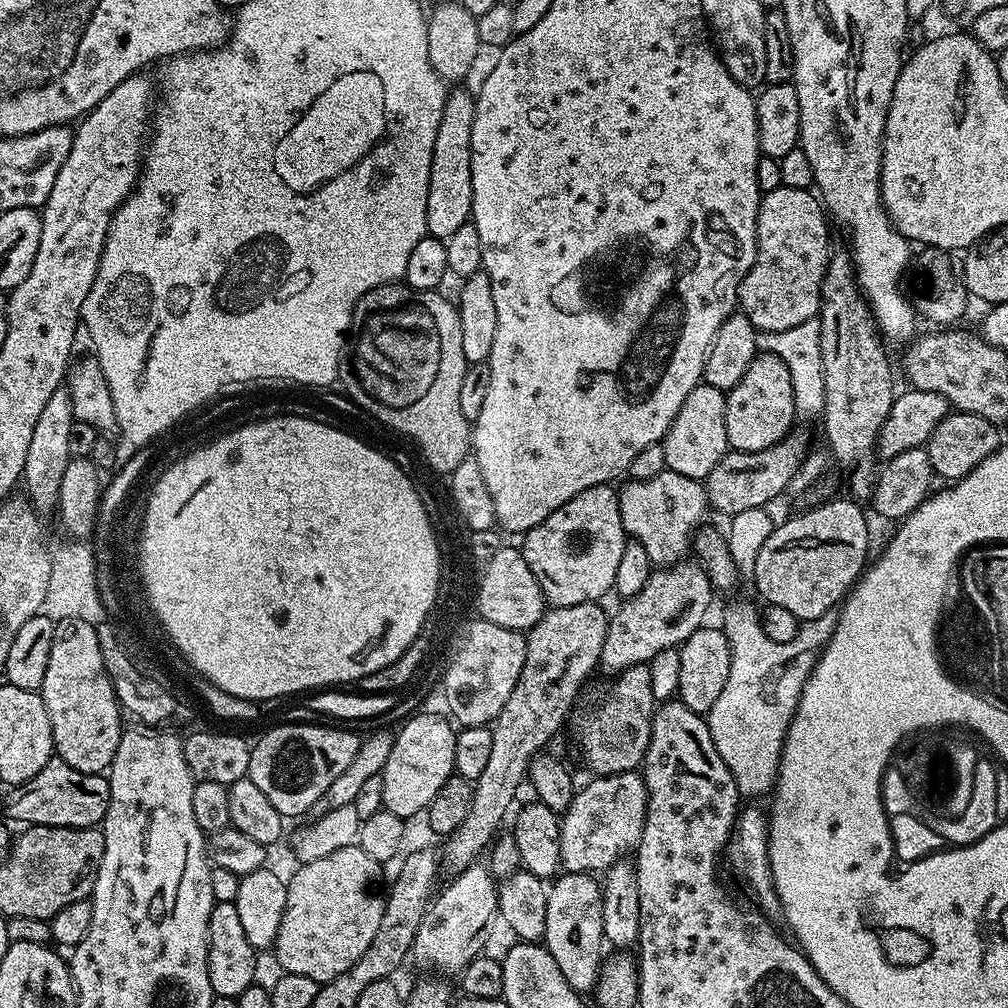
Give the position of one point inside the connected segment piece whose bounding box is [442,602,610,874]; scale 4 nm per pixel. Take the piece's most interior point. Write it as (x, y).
(564, 647)

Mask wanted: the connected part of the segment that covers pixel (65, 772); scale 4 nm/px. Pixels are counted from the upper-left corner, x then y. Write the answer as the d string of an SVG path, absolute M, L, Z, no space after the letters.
M53 758L25 784L17 784L4 800L7 819L21 820L21 825L66 826L67 828L95 828L103 821L110 802L110 786L100 774L86 774L74 770L65 760Z

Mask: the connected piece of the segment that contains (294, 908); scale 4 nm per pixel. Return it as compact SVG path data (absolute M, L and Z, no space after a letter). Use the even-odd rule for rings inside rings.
M351 844L326 854L326 858L300 864L297 872L287 877L286 910L274 945L276 960L284 972L303 974L322 985L338 974L346 974L366 954L384 913L385 897L376 889L380 868L366 850Z

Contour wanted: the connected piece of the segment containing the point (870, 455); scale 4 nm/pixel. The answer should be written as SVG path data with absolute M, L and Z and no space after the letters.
M833 251L828 258L826 274L820 287L819 317L822 322L822 374L826 377L826 398L824 399L824 436L832 447L832 456L848 468L848 488L851 499L864 502L871 497L878 475L878 453L876 440L880 436L882 426L890 414L890 406L894 399L892 392L892 364L884 353L885 345L872 319L872 310L864 298L859 284L856 283L856 267L847 251Z

